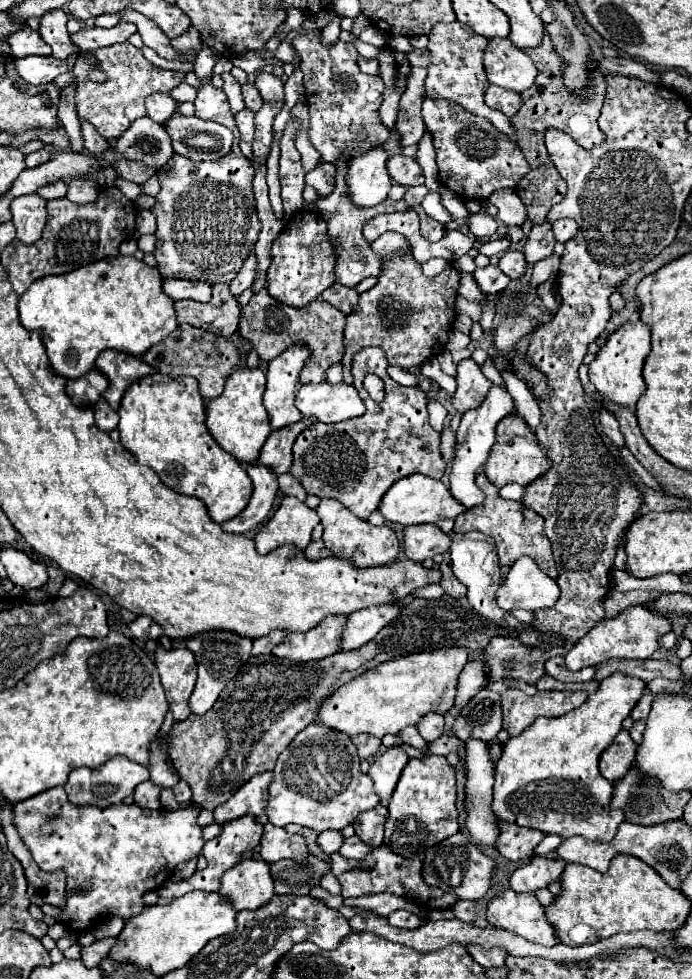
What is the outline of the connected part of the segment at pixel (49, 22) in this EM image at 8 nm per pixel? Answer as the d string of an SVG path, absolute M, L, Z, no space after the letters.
M49 11L39 25L39 35L41 39L53 49L55 59L67 61L73 53L73 41L67 31L67 15L65 11Z

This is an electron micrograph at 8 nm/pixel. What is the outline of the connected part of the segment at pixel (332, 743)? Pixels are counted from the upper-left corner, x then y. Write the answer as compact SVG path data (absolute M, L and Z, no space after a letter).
M311 723L291 745L279 755L275 763L275 779L269 787L269 805L265 813L277 827L297 823L315 831L343 829L353 823L359 813L377 807L381 801L369 783L369 773L359 769L359 753L355 743L343 731L333 731Z

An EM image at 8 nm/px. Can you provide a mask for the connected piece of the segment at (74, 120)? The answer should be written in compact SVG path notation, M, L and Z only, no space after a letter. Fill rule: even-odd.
M75 83L63 87L61 103L59 103L59 119L71 139L71 151L85 151L81 139L81 125L77 117L77 103L75 103Z

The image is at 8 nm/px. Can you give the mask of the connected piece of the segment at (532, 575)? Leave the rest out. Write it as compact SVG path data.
M521 555L509 569L497 591L497 603L505 611L547 609L557 603L561 591L555 579L545 575L529 555Z

